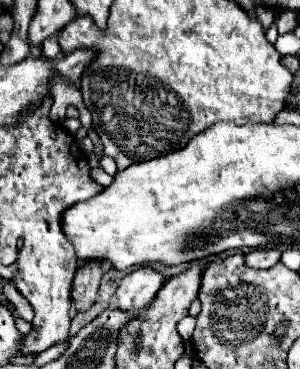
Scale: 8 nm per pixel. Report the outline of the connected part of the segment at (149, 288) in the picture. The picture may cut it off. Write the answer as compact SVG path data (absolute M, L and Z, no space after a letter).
M141 266L133 270L121 280L117 288L119 308L139 312L143 306L147 306L157 296L163 282L165 282L165 276L161 276L161 272L149 266Z

